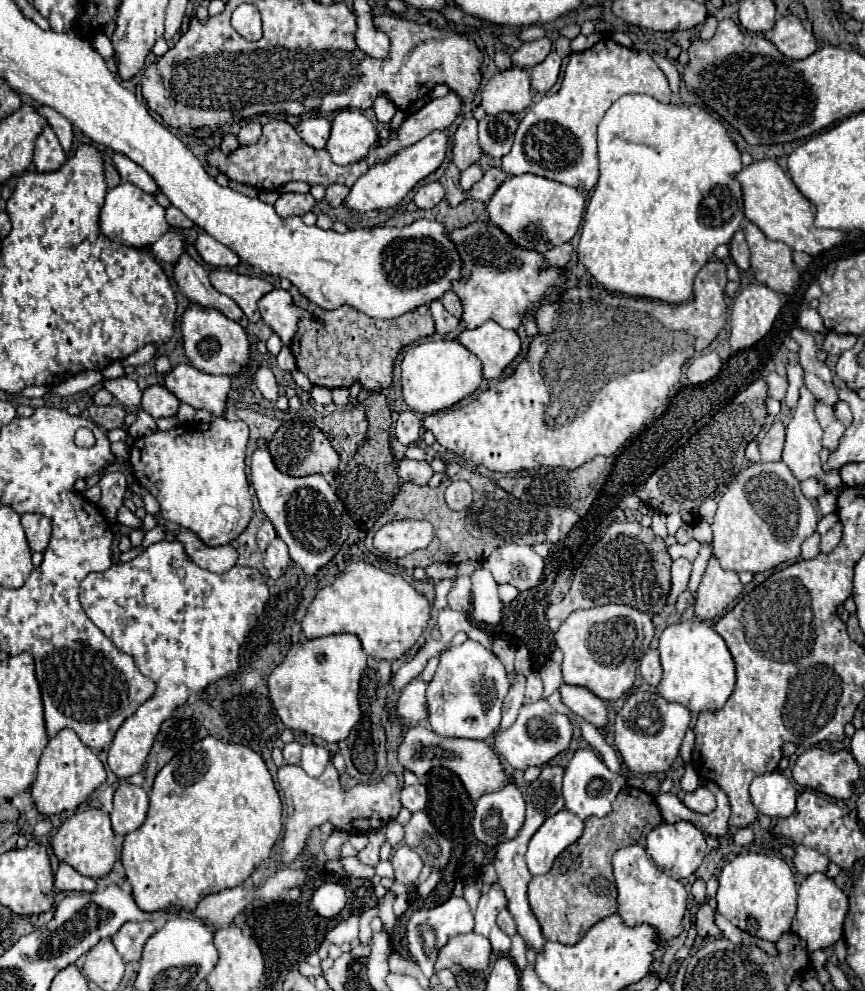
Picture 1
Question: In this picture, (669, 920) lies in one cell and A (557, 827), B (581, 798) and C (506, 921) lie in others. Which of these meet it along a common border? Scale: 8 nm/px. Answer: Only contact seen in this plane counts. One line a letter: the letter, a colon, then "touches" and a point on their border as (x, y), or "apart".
A: apart
B: apart
C: apart

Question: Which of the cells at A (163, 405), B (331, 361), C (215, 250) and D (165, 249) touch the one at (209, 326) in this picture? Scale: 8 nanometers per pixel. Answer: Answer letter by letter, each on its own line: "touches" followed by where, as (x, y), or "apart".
A: apart
B: apart
C: apart
D: apart

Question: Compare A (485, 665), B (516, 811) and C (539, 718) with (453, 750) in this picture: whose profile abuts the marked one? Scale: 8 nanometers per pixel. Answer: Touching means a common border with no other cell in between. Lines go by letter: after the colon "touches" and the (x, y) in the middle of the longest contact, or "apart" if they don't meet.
A: touches (455, 737)
B: touches (497, 789)
C: touches (497, 754)

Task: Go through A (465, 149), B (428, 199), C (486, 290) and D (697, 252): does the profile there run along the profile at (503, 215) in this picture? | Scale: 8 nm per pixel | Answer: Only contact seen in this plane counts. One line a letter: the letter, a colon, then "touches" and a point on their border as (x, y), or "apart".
A: apart
B: apart
C: touches (512, 240)
D: touches (583, 212)

